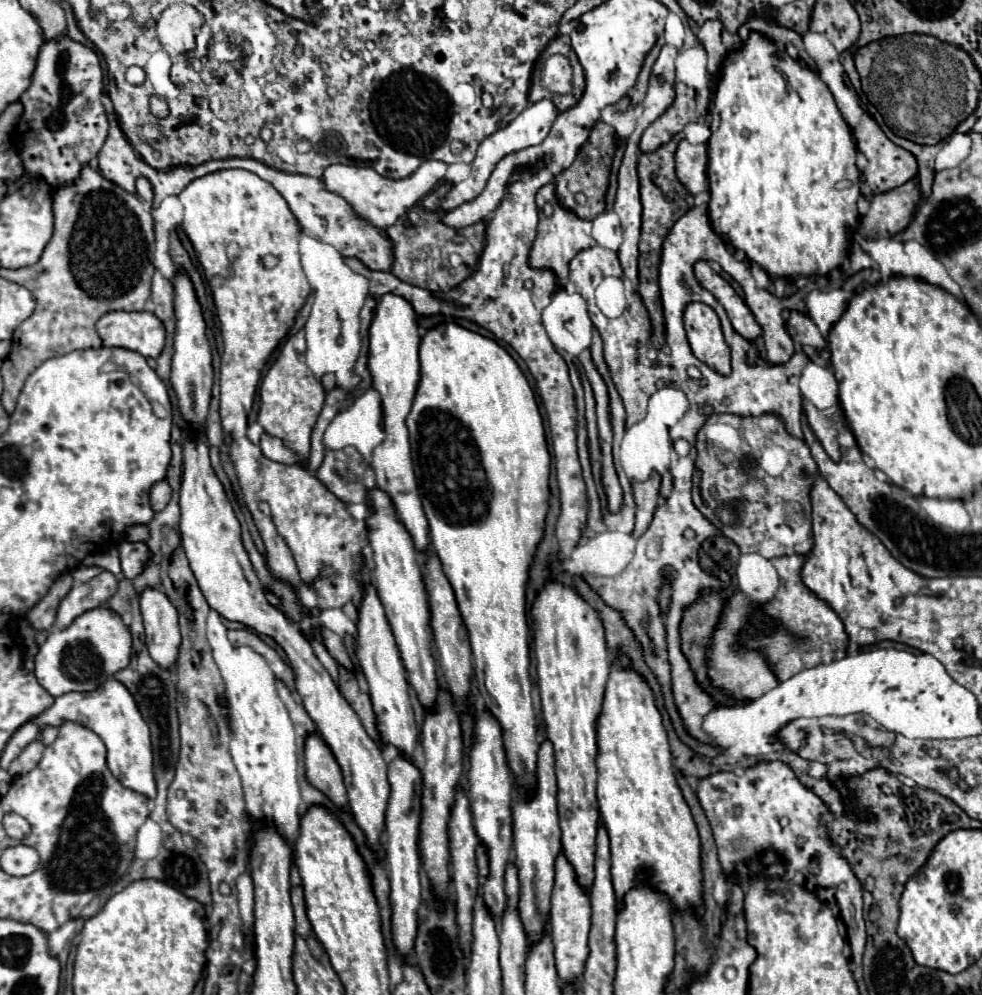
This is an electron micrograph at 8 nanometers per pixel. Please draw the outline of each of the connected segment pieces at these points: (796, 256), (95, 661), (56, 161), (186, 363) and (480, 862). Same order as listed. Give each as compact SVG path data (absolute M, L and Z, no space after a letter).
M751 33L749 41L739 51L733 51L723 63L723 73L717 81L715 101L713 101L713 109L711 109L711 131L713 131L713 135L709 139L707 177L709 177L709 193L711 193L709 219L711 219L711 225L715 227L715 231L719 231L719 235L723 235L723 239L735 251L743 251L749 261L757 263L765 273L769 273L773 277L785 277L785 279L815 277L815 275L827 275L829 271L841 267L841 263L845 259L847 235L859 223L859 211L857 211L859 169L855 165L857 151L851 141L851 129L847 127L841 111L835 105L835 99L833 99L829 87L819 79L817 71L805 67L799 61L793 61L787 53L779 55L773 41L763 39L757 33Z
M107 607L77 617L67 629L55 629L35 655L35 675L39 683L53 695L59 697L69 691L93 691L117 671L129 665L131 657L131 633L121 621L121 615Z
M63 35L63 39L51 39L43 43L43 47L39 49L33 83L19 99L25 111L17 125L15 143L21 147L21 157L27 177L43 177L51 187L67 185L79 177L81 169L91 161L91 157L99 153L107 137L109 123L107 123L107 111L99 99L101 91L103 91L103 71L99 67L99 57L95 55L93 49L73 41L69 35Z
M177 271L173 275L173 303L175 303L175 355L171 369L171 385L179 397L179 409L183 413L183 421L193 427L203 427L209 401L211 401L211 385L213 385L213 365L211 365L211 347L205 335L205 321L201 313L201 305L195 295L195 287L191 277L185 271Z
M483 843L477 845L477 871L479 871L481 879L485 879L489 875L489 855L487 855L487 849Z

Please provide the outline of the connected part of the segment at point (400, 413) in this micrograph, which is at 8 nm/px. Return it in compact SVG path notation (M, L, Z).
M385 293L379 297L373 321L369 327L369 357L367 357L367 369L371 373L371 387L381 397L383 407L383 433L385 439L379 447L373 451L371 467L375 471L377 487L387 491L393 499L393 505L397 509L399 521L407 527L415 541L417 551L425 551L429 547L429 523L423 513L419 493L417 493L417 481L413 473L413 461L411 461L411 447L409 447L409 433L405 427L405 419L411 411L413 397L421 379L421 367L419 367L419 325L417 325L417 313L413 311L413 305L393 293Z

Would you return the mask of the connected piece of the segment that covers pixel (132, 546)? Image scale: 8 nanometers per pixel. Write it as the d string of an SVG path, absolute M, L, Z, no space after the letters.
M121 543L119 545L119 557L121 557L121 569L123 575L127 579L135 579L137 575L143 573L143 567L147 565L147 559L151 559L151 555L147 555L147 543Z

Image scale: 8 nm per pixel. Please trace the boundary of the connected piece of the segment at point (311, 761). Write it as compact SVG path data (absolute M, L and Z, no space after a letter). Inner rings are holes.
M309 733L305 739L305 775L307 781L323 791L337 807L347 805L341 767L319 733Z

